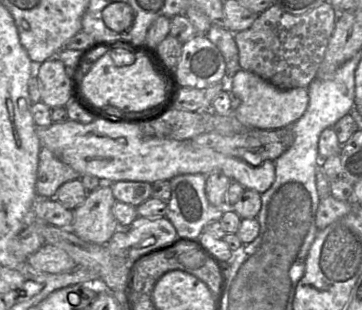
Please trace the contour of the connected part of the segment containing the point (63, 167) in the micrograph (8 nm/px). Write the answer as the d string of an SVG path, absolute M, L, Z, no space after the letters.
M41 147L35 187L38 198L54 198L62 184L80 177L78 172L57 158L49 149Z

